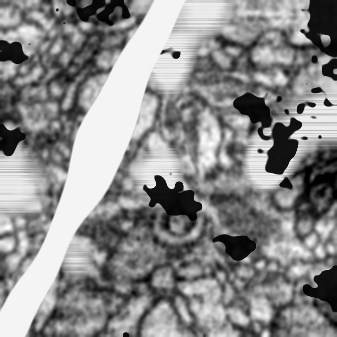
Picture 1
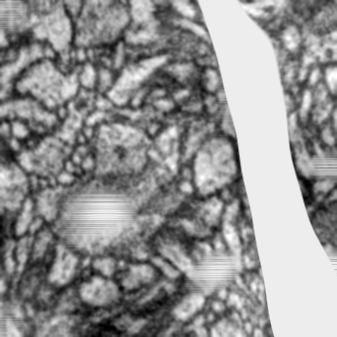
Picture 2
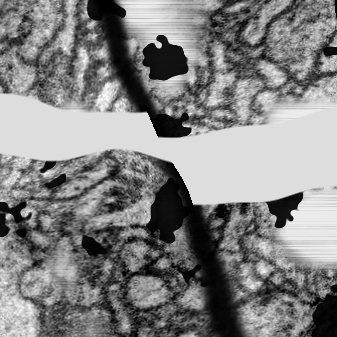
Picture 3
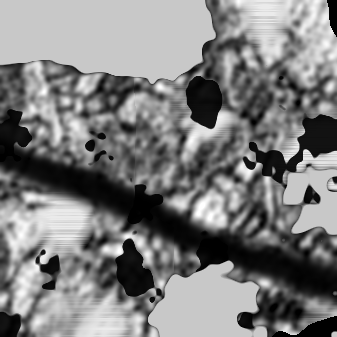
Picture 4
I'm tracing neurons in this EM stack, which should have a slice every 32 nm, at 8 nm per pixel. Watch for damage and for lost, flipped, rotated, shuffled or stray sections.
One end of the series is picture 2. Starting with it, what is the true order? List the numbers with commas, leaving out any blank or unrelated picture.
2, 3, 4, 1

